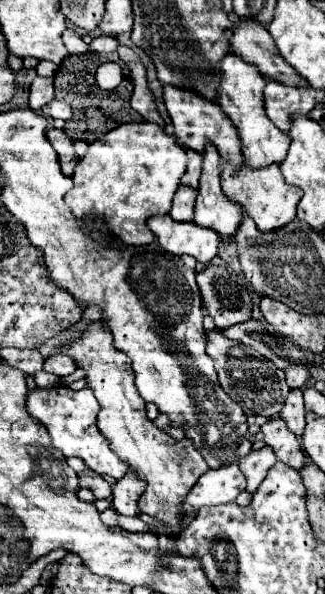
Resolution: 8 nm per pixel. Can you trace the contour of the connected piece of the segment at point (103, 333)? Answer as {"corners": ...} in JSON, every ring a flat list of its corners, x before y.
{"corners":[[101,321,89,325,89,329,71,345,61,349,65,355,75,357,77,367,85,369,87,385,95,391,101,405,99,429,109,439,111,449,129,463,129,469,139,473,147,481,147,491,139,499,141,513,147,513,163,521,171,537,183,531,183,521,179,521,179,505,187,497,187,489,209,469,199,451,191,445,191,439,173,439,171,435,159,431,145,415,145,401,139,397,129,359,113,347,113,335]]}

